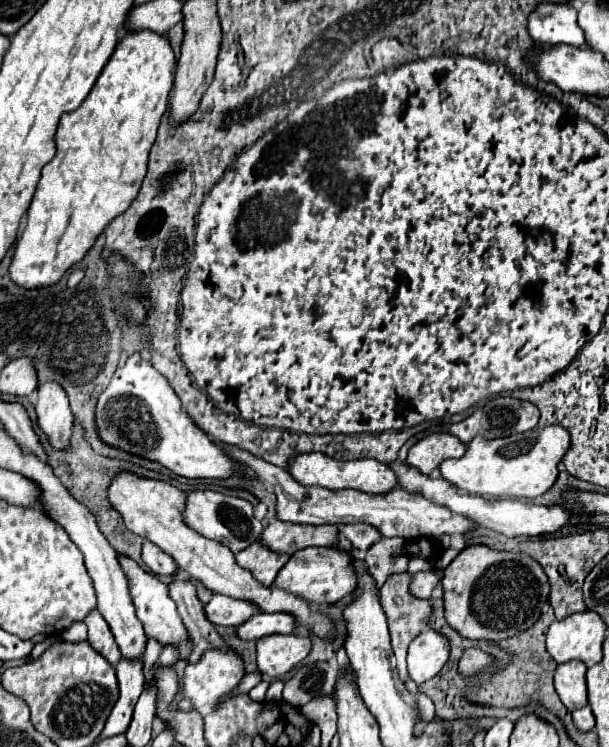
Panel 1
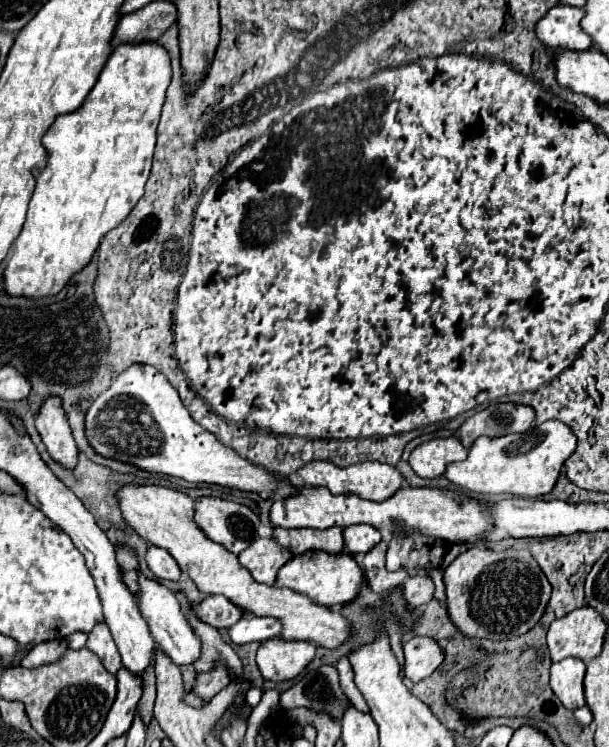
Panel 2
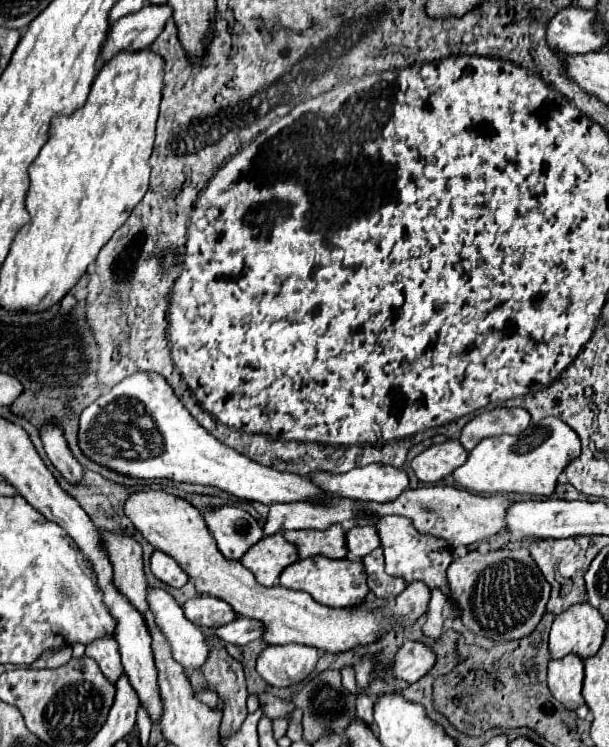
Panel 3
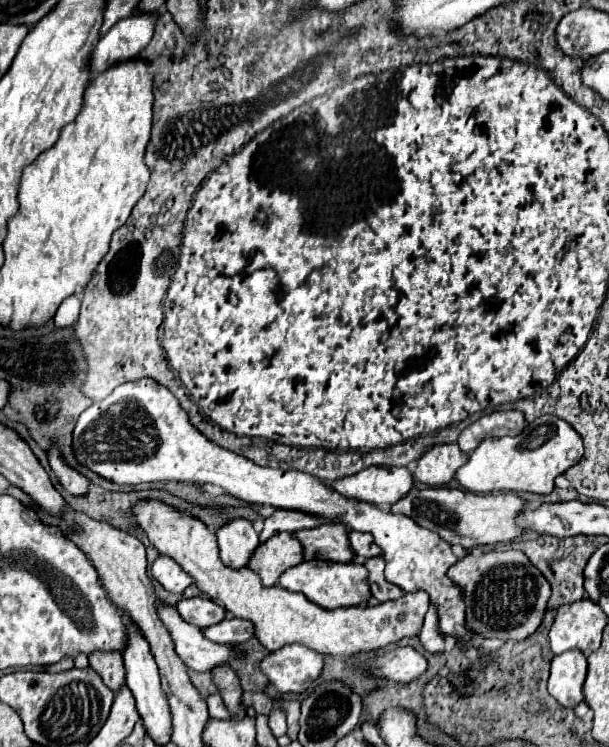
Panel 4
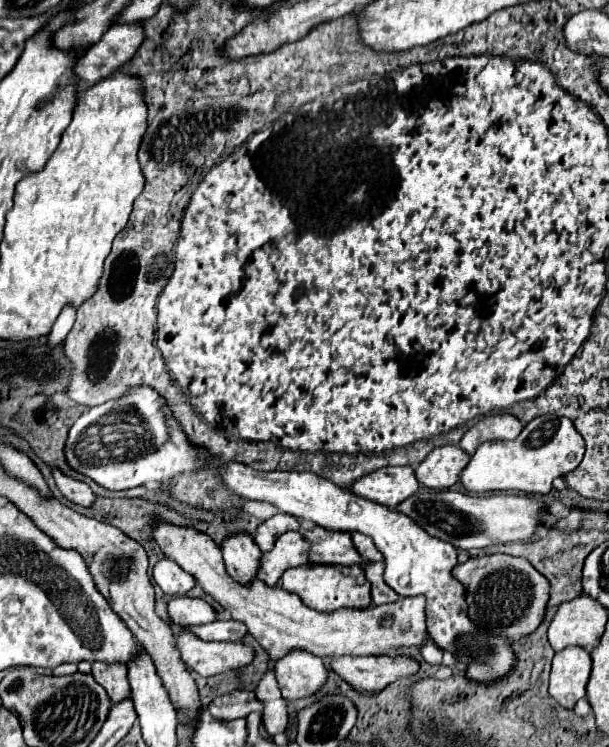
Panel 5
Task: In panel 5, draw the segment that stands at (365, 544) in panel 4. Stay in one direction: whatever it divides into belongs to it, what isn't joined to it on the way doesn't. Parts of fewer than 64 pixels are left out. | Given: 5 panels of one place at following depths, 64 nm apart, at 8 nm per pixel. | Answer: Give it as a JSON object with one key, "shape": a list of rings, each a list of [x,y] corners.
{"shape":[[[354,532],[352,534],[352,540],[354,540],[354,546],[356,550],[368,560],[368,562],[382,562],[384,558],[380,556],[380,552],[376,550],[376,546],[372,544],[372,540],[368,540],[368,536],[360,534],[360,532]]]}

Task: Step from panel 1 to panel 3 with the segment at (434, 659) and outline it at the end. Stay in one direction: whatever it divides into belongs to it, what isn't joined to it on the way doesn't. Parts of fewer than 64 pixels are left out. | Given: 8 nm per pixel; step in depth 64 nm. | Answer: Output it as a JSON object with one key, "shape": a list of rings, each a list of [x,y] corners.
{"shape":[[[404,642],[392,660],[392,674],[412,684],[420,680],[434,666],[434,662],[434,652],[428,646],[420,642]]]}

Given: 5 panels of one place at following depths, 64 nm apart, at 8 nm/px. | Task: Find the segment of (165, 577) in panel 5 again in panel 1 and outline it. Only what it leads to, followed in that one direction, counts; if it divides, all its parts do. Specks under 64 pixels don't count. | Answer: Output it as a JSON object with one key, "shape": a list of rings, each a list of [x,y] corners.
{"shape":[[[148,540],[144,542],[144,548],[142,548],[142,560],[156,576],[174,576],[178,568],[172,556],[168,556],[164,550],[160,550],[156,544]]]}

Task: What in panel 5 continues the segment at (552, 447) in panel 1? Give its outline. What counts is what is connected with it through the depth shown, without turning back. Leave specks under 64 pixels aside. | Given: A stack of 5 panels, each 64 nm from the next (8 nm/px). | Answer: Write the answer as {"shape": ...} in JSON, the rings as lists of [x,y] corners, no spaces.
{"shape":[[[544,414],[522,428],[516,440],[484,442],[460,474],[468,492],[506,492],[518,490],[528,494],[548,494],[552,480],[572,472],[584,456],[584,438],[568,418]]]}

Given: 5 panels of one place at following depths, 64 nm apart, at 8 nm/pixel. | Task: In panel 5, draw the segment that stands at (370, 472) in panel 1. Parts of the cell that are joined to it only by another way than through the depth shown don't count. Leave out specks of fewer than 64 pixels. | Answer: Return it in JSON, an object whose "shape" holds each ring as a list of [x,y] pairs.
{"shape":[[[396,466],[392,470],[394,472],[388,470],[372,472],[364,476],[364,480],[356,482],[350,490],[356,492],[358,496],[376,500],[378,504],[384,504],[388,508],[396,508],[400,502],[410,498],[420,488],[420,484],[414,476],[412,466]]]}

